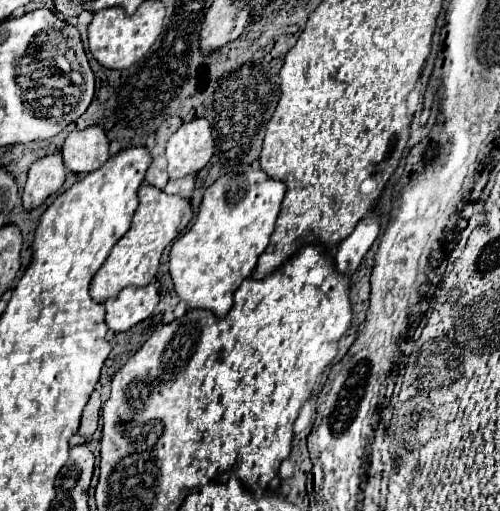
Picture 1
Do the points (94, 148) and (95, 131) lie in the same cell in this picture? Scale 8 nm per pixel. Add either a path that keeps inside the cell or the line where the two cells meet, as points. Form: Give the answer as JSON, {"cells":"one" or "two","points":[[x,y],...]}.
{"cells":"one","points":[[90,141]]}

